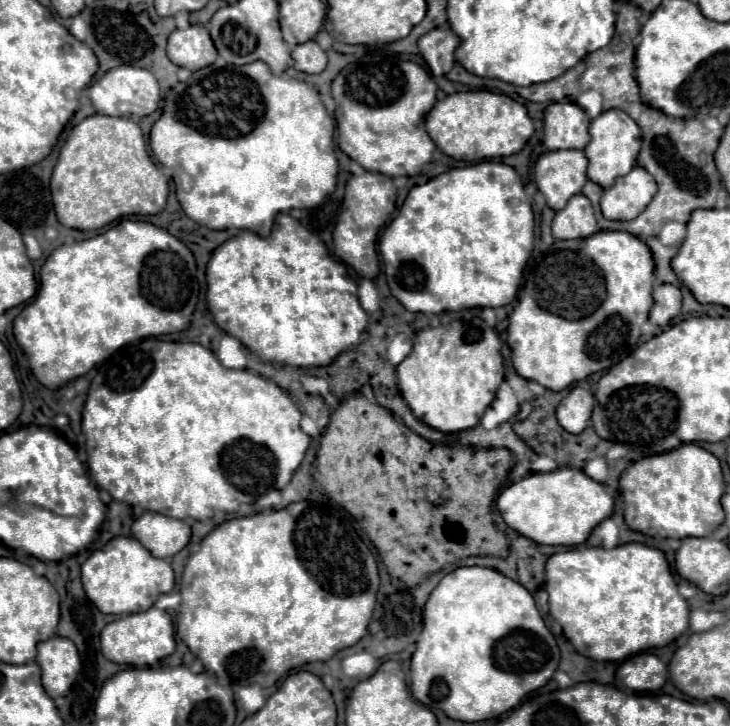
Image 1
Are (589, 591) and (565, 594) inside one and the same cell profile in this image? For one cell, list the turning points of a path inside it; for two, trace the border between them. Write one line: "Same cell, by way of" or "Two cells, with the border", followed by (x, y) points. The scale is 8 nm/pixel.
Same cell, by way of (577, 593)

